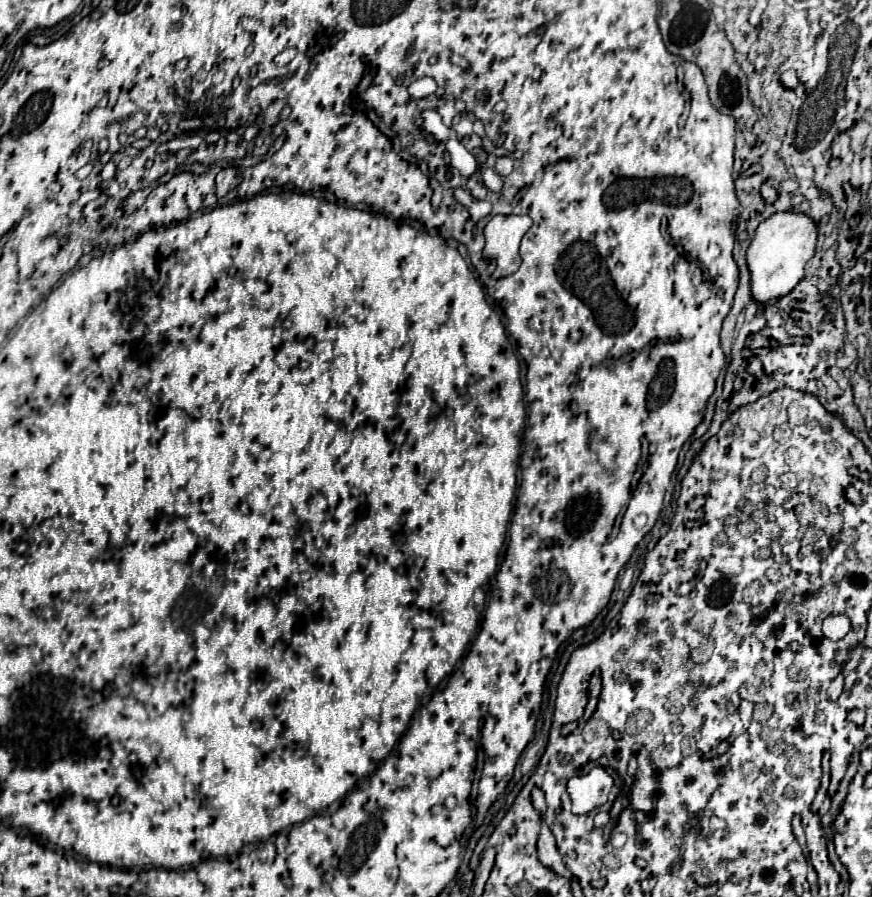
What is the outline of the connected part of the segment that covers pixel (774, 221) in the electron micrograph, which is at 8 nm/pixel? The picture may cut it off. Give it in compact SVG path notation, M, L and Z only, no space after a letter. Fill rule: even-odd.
M795 211L773 213L765 219L747 249L747 265L751 271L751 293L757 301L767 303L769 299L779 299L787 295L801 279L803 267L813 257L817 245L817 223L805 215Z

